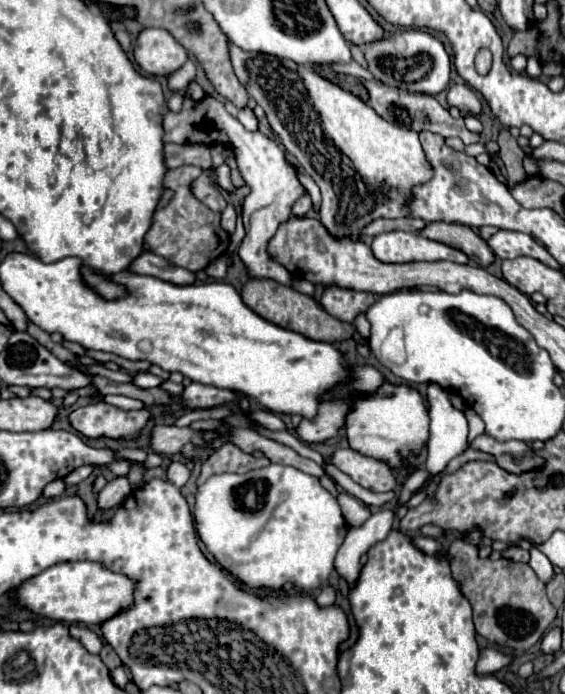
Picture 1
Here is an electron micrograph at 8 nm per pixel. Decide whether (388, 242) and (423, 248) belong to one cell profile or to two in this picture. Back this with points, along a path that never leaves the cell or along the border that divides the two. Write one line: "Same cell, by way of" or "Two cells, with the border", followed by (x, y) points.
Same cell, by way of (406, 251)

